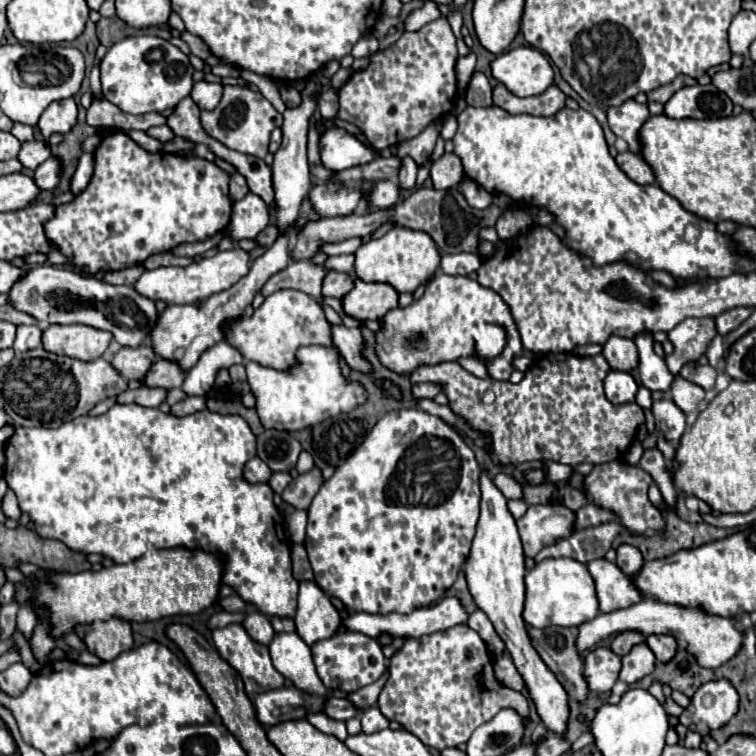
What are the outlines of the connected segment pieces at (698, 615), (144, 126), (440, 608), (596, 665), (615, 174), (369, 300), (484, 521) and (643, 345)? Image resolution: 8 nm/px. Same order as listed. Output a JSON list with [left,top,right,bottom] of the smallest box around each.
[[577,597,743,669],[87,95,165,131],[343,597,469,637],[585,647,621,693],[453,107,755,279],[341,279,397,321],[465,471,569,735],[633,333,675,393]]

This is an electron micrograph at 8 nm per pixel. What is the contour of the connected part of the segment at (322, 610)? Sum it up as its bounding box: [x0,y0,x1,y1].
[295,581,343,645]

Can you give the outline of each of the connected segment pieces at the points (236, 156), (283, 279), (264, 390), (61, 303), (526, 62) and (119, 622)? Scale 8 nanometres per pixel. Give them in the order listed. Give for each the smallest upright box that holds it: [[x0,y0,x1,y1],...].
[[209,137,275,207],[261,261,325,299],[245,345,365,431],[7,263,157,347],[491,45,555,97],[83,617,133,661]]

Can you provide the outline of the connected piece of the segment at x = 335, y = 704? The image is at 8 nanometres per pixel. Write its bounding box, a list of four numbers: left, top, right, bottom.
[323,697,359,721]

